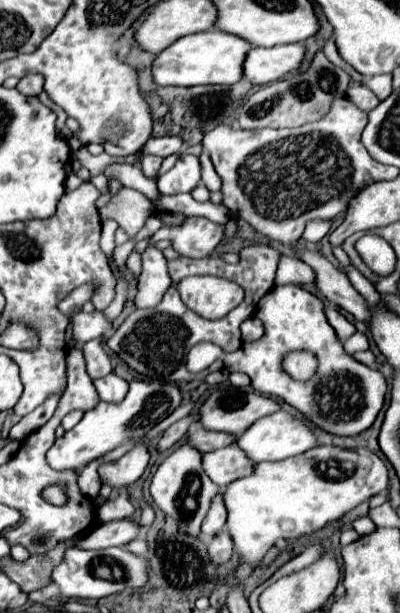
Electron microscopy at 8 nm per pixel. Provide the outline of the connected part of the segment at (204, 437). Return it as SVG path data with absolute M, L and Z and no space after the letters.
M198 429L188 437L188 443L192 443L192 447L196 447L202 453L214 451L214 449L222 449L228 447L236 441L236 435L230 433L218 433L218 431L208 431L208 429Z

